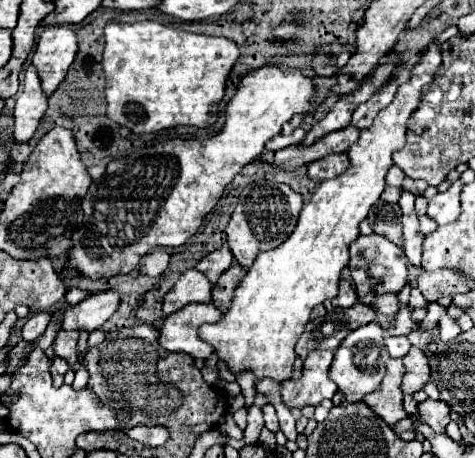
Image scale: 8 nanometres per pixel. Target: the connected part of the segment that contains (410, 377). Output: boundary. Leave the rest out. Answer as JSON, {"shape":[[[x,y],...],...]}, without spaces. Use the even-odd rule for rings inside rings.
{"shape":[[[410,348],[410,352],[404,356],[404,378],[402,378],[402,394],[414,394],[418,392],[430,378],[430,366],[426,352],[418,348]]]}

